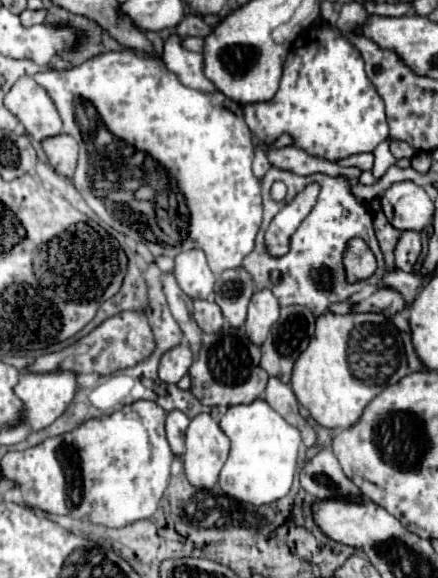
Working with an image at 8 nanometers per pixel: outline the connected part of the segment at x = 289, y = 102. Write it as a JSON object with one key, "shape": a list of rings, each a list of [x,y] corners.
{"shape":[[[313,24],[299,34],[285,60],[277,94],[269,102],[245,106],[245,122],[263,144],[273,144],[283,132],[287,132],[293,136],[297,148],[331,162],[361,152],[373,152],[375,146],[389,136],[383,100],[363,70],[363,58],[359,50],[337,28],[325,24]]]}

